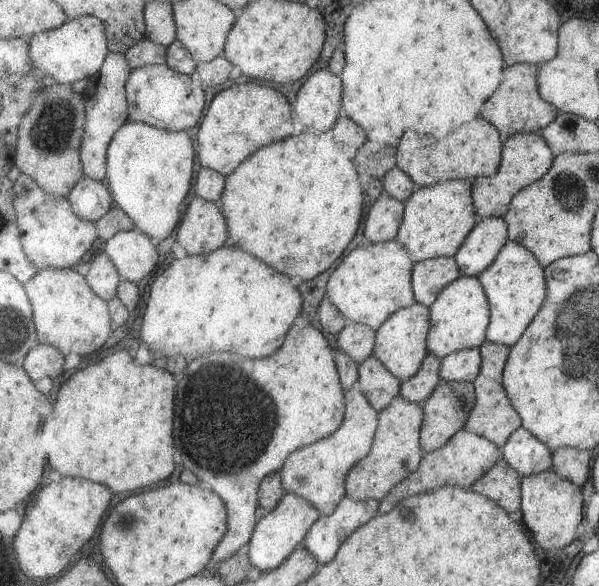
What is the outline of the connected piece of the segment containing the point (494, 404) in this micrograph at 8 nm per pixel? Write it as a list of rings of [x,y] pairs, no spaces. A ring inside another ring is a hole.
[[[485,341],[478,347],[481,352],[481,370],[473,382],[477,400],[465,428],[479,436],[486,437],[487,440],[501,448],[511,434],[521,426],[521,417],[515,412],[502,385],[502,370],[509,358],[510,347],[491,341]]]

